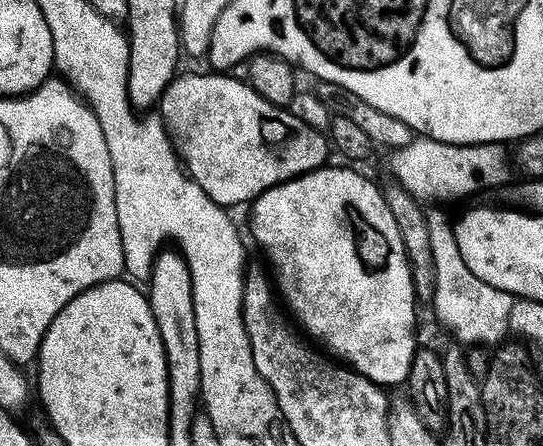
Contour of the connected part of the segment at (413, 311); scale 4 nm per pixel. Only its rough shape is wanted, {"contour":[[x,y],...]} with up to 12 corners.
{"contour":[[326,164],[249,226],[292,317],[382,388],[419,348],[382,187]]}

